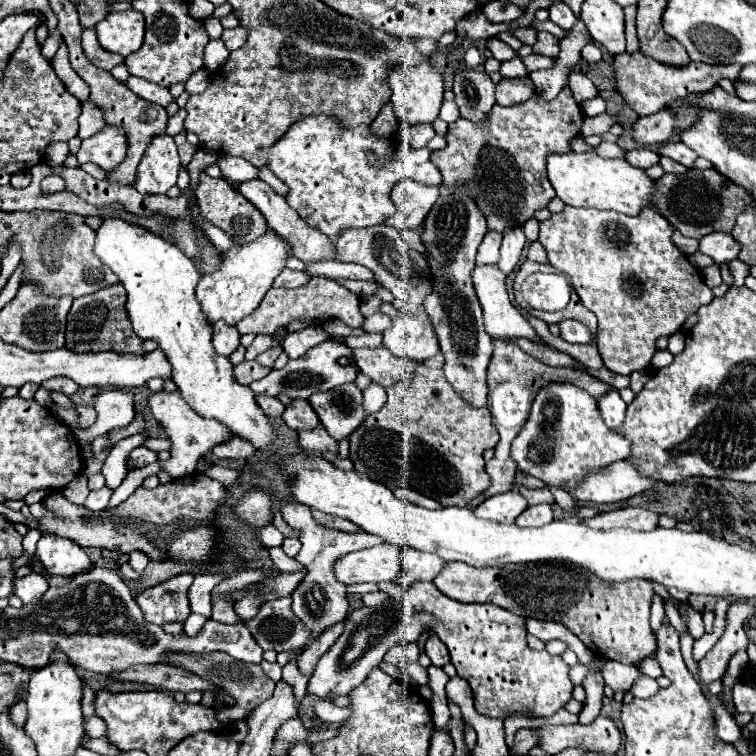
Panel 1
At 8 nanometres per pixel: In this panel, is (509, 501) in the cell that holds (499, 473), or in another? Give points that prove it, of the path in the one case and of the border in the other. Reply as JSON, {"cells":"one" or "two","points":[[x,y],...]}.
{"cells":"two","points":[[473,509],[482,504],[486,498],[509,492],[515,488]]}

